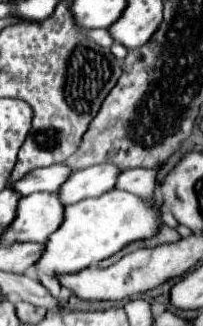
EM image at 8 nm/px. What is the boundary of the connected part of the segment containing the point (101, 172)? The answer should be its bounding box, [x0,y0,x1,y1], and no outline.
[58,165,118,205]

